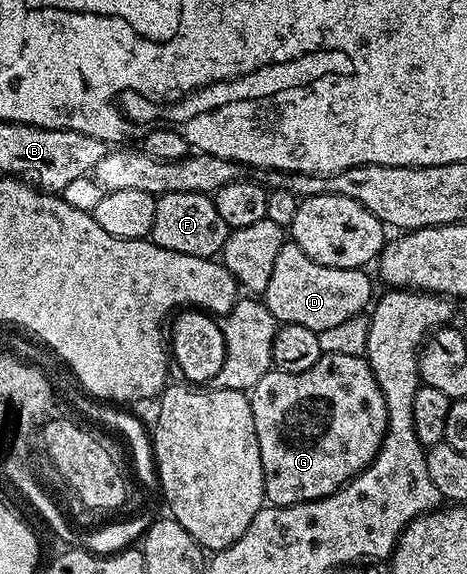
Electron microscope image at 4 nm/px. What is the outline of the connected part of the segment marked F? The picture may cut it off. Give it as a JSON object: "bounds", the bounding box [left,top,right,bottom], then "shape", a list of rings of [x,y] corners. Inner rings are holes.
{"bounds":[149,193,229,259],"shape":[[[165,193],[155,200],[153,213],[153,229],[149,236],[151,242],[161,245],[165,249],[173,249],[173,253],[185,253],[189,257],[210,259],[218,256],[223,250],[229,234],[225,221],[221,221],[221,213],[217,213],[214,198],[201,193]]]}

